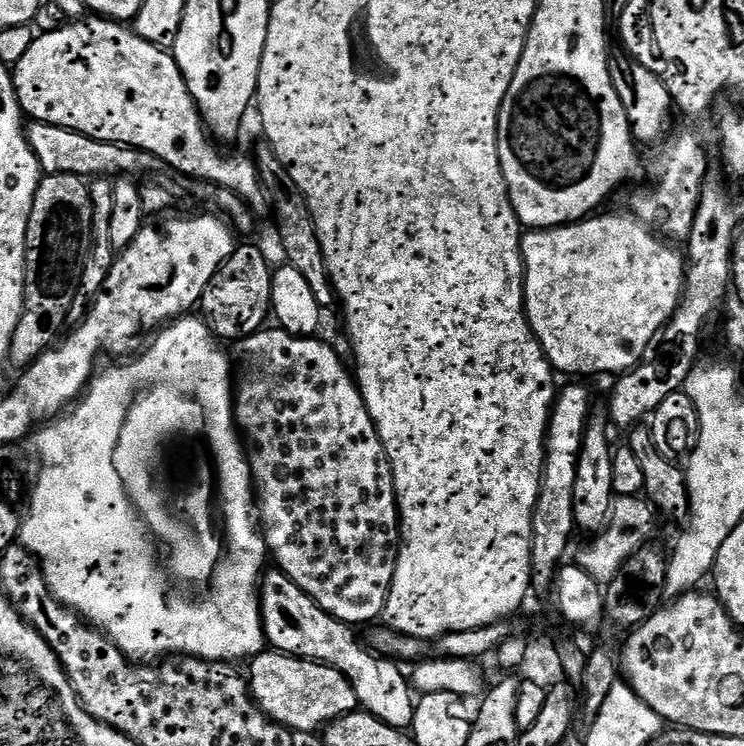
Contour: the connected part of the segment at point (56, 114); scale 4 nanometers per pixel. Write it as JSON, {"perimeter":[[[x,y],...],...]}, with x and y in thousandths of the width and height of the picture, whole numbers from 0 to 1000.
{"perimeter":[[[128,19],[120,20],[112,29],[87,32],[91,32],[87,38],[75,38],[55,48],[52,44],[44,52],[40,67],[35,67],[35,72],[30,72],[27,82],[15,92],[16,113],[22,117],[27,149],[34,157],[99,174],[138,193],[163,193],[167,198],[199,204],[216,221],[227,220],[234,229],[259,236],[263,244],[309,255],[333,275],[340,291],[362,288],[360,257],[349,241],[343,213],[337,208],[300,209],[289,198],[292,194],[282,186],[245,94],[227,66],[196,56],[196,51],[187,48],[171,31]]]}

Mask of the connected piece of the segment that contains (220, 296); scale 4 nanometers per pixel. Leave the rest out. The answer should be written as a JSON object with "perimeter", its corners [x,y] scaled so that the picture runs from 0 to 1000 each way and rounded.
{"perimeter":[[[324,326],[288,367],[272,403],[273,428],[297,457],[327,458],[362,433],[366,417],[366,367],[360,349],[339,327]]]}

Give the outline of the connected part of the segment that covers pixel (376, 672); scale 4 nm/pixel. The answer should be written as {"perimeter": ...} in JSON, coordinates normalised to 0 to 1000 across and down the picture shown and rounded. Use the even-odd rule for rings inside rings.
{"perimeter":[[[375,764],[356,765],[347,784],[347,792],[349,795],[347,819],[355,830],[355,855],[370,873],[386,874],[388,879],[399,879],[407,885],[426,885],[430,890],[454,898],[468,910],[470,920],[476,920],[478,942],[488,953],[496,954],[499,960],[507,960],[515,971],[526,976],[552,977],[560,934],[556,932],[555,920],[544,897],[534,886],[524,885],[520,879],[507,879],[492,863],[489,869],[488,861],[478,854],[480,843],[474,838],[462,836],[438,818],[433,818],[433,812],[427,812],[422,802],[417,802],[417,796],[402,788],[384,768]]]}

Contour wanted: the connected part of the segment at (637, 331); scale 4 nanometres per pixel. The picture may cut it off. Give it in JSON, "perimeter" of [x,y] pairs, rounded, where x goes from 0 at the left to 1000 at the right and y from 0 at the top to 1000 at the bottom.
{"perimeter":[[[801,287],[789,295],[780,295],[774,300],[761,300],[757,306],[723,306],[719,308],[710,308],[703,312],[699,323],[699,334],[702,335],[702,346],[704,347],[704,420],[710,424],[710,430],[715,438],[715,446],[723,453],[723,458],[728,464],[728,469],[734,475],[734,480],[742,487],[743,495],[749,500],[759,499],[763,507],[785,507],[780,504],[812,504],[816,499],[828,499],[827,501],[837,501],[840,499],[848,499],[856,488],[862,487],[867,481],[866,471],[871,465],[878,465],[879,457],[891,445],[892,438],[898,436],[899,429],[903,428],[903,422],[909,418],[909,412],[914,409],[914,398],[919,389],[919,371],[922,369],[922,349],[918,342],[914,343],[907,338],[902,326],[894,324],[883,312],[878,311],[875,306],[868,300],[862,300],[853,290],[848,287],[840,287],[840,290],[806,290],[812,287]]]}

